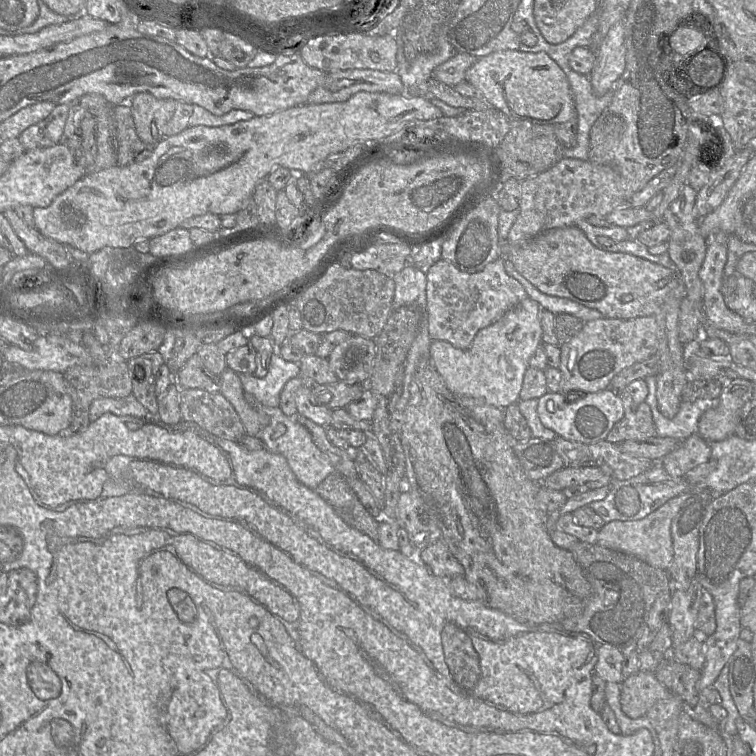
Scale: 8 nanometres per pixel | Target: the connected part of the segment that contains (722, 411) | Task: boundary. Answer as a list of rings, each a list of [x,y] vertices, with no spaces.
[[[743,378],[724,381],[720,404],[700,417],[697,433],[706,441],[722,441],[735,435],[740,411],[754,392],[753,384]]]

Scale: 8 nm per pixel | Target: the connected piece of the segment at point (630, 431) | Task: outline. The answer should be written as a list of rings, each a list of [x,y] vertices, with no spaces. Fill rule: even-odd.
[[[627,388],[616,391],[624,407],[624,416],[608,433],[606,440],[620,444],[627,440],[646,440],[657,436],[650,406],[633,400]]]

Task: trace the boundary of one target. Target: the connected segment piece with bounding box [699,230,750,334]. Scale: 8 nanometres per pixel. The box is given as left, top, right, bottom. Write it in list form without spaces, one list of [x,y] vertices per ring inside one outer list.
[[[714,230],[705,238],[706,256],[699,270],[699,278],[703,284],[705,320],[731,333],[750,334],[749,324],[727,307],[722,294],[728,236],[722,230]]]

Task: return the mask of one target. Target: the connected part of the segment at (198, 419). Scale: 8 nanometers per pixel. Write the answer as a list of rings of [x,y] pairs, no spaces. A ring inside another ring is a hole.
[[[181,389],[180,411],[182,420],[194,422],[221,439],[239,443],[246,435],[238,413],[221,393]]]

